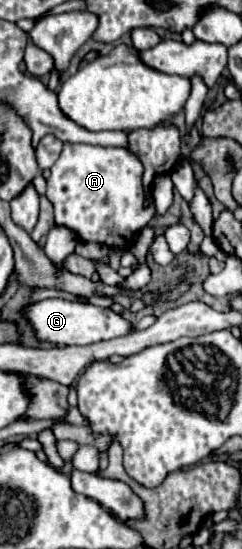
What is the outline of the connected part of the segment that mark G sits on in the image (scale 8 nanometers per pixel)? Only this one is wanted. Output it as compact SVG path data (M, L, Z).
M47 298L41 302L33 302L21 310L23 318L31 324L35 336L39 342L49 342L49 344L93 344L101 340L111 340L117 336L125 336L131 332L131 324L123 320L119 314L111 312L109 308L99 308L91 304L81 304L81 302L69 302L63 298Z

